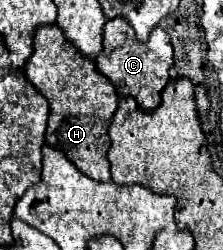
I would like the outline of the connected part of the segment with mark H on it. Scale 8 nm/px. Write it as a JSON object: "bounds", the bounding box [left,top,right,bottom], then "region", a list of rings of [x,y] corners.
{"bounds":[25,24,119,182],"region":[[[57,24],[37,28],[33,48],[33,58],[25,64],[25,76],[51,106],[45,144],[61,150],[85,176],[97,182],[109,182],[107,150],[111,142],[107,130],[119,104],[113,84],[95,70],[93,58],[85,58],[77,52]]]}

